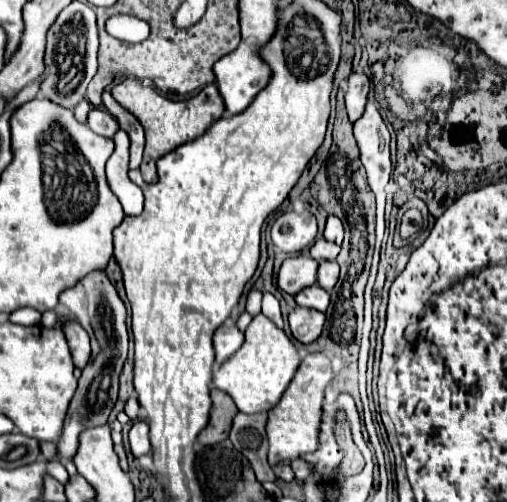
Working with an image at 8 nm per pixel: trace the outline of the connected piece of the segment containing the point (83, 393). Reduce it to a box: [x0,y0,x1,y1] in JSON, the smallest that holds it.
[58,270,128,458]

